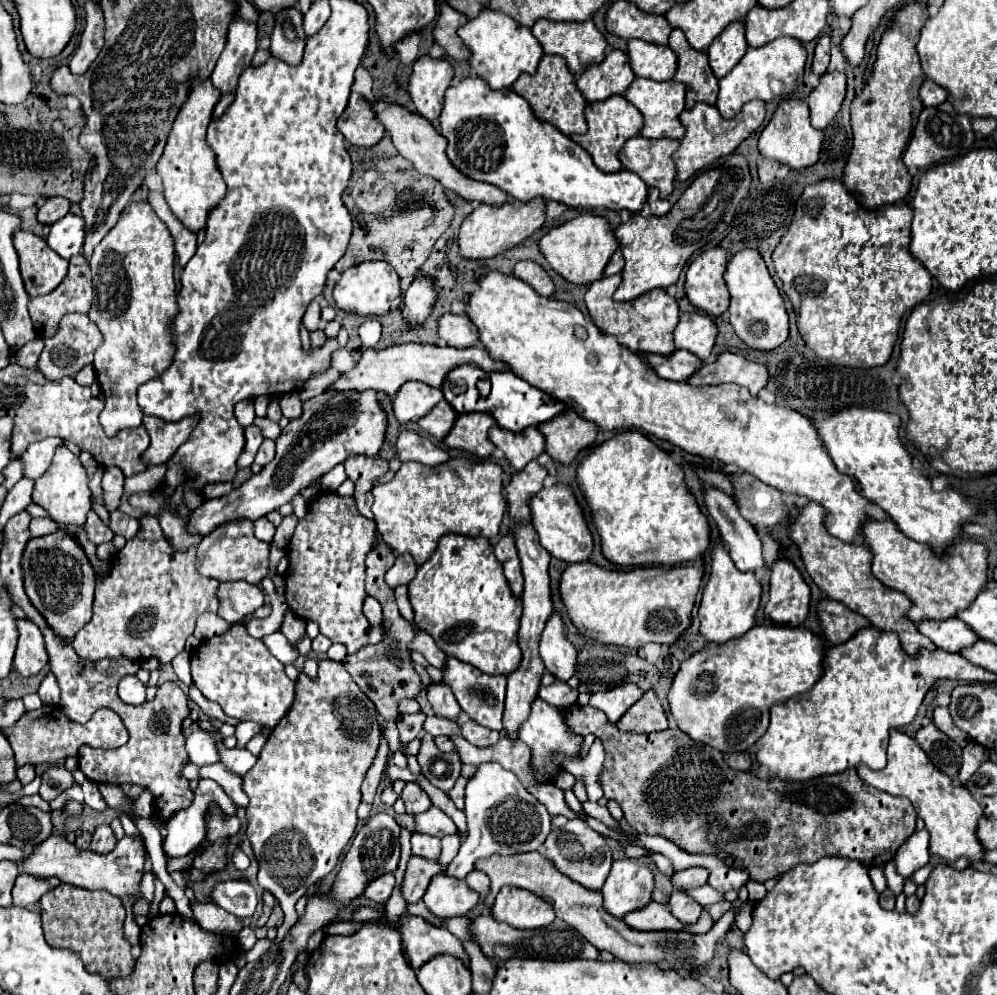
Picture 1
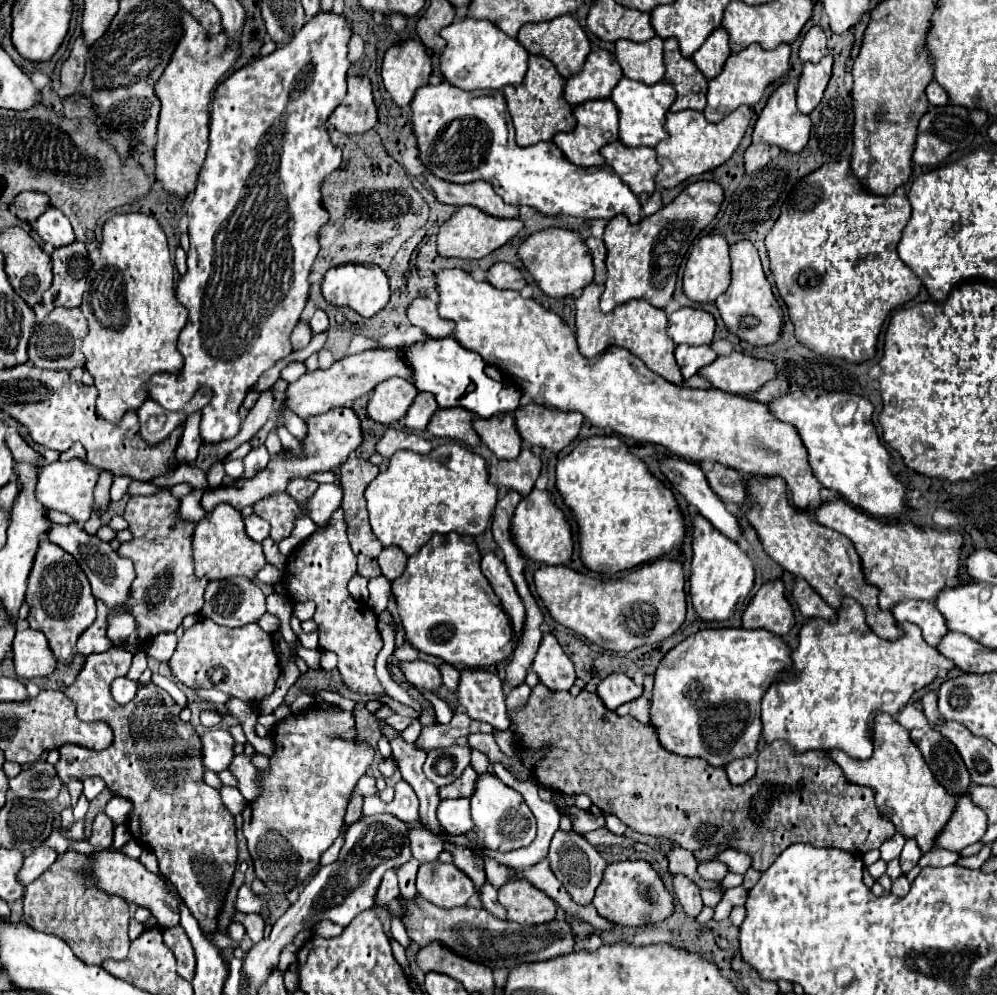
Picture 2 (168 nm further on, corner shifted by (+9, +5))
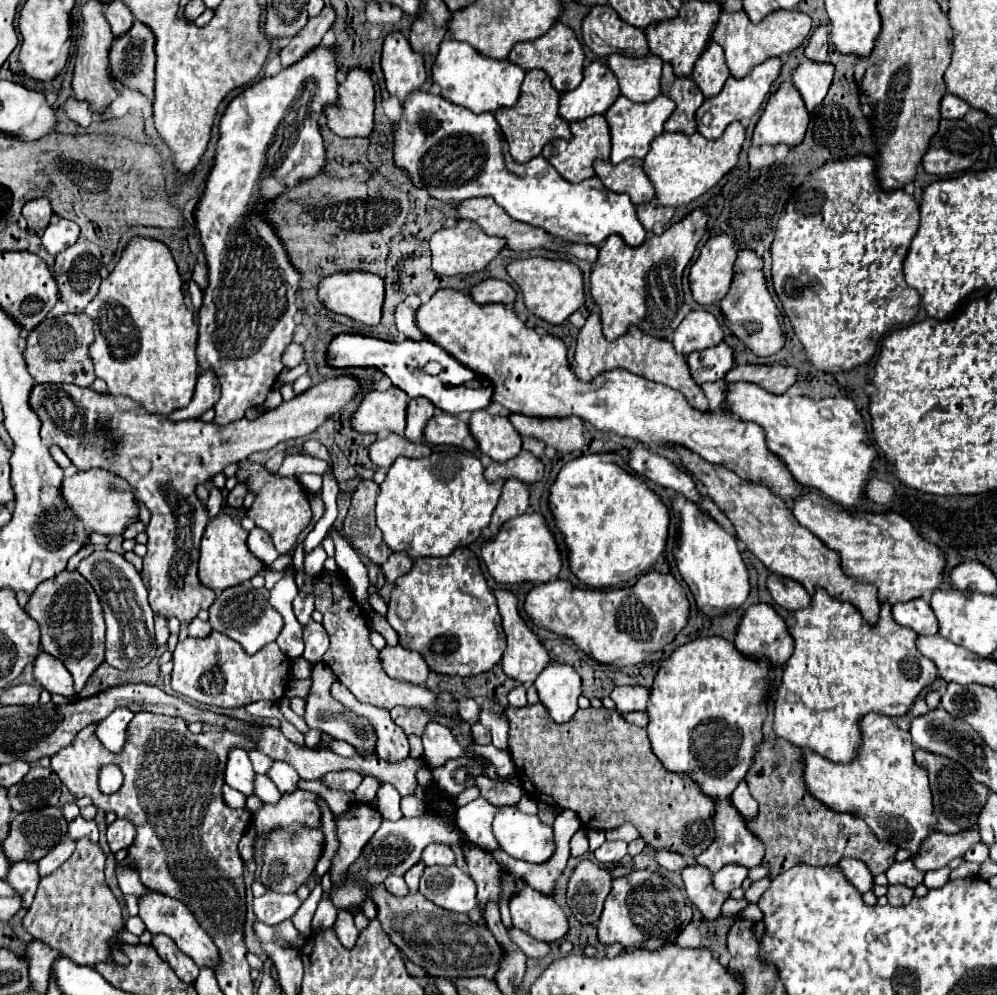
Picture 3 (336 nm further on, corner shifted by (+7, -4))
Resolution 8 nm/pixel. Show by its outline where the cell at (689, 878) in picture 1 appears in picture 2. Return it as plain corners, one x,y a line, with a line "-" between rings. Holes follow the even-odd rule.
708,862
708,864
700,864
700,866
698,866
698,874
700,874
704,880
722,882
724,876
728,874
728,868
726,868
726,864
722,864
722,862

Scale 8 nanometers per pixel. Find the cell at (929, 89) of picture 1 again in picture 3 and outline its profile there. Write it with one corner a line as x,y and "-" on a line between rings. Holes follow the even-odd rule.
946,93
946,95
942,97
940,113
942,113
944,119
962,119
968,109
970,109
970,105
966,105
962,99
958,99
958,97
952,95
952,93

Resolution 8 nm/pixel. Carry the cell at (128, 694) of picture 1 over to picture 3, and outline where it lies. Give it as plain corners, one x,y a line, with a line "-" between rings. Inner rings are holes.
126,707
114,709
106,719
100,721
96,735
108,751
120,751
126,743
126,727
132,721
134,713

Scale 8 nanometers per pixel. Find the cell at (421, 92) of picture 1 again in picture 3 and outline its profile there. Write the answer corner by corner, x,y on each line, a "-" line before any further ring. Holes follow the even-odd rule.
400,31
390,33
384,41
382,71
388,93
394,95
400,103
404,103
408,93
418,91
426,81
422,55
412,51
410,43

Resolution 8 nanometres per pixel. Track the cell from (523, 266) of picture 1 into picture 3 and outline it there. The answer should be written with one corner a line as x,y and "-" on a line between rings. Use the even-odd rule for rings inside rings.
486,279
470,289
470,295
478,303
514,303
516,291
510,283
500,281
500,279

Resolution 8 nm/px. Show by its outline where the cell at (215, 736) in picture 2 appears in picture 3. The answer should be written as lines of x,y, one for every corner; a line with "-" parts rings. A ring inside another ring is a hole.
234,747
228,753
228,761
226,761
226,771
224,771
224,781
232,787
242,791
244,795
252,795
254,787
254,769
252,763
246,755
246,751
242,747

